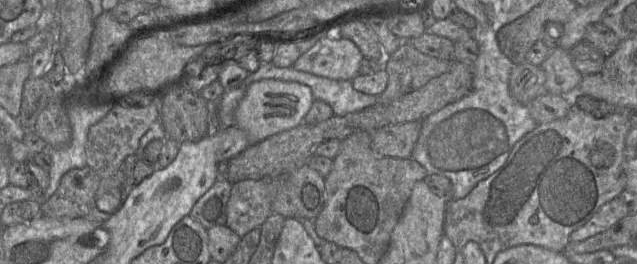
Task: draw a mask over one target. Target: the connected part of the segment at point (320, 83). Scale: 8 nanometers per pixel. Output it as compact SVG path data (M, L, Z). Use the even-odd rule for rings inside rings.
M260 63L257 71L249 73L240 84L240 87L249 87L250 84L263 79L275 79L297 82L308 86L314 100L326 102L333 110L335 116L344 116L373 106L378 96L367 95L355 90L351 80L332 80L301 72L292 67L280 68L270 63Z

